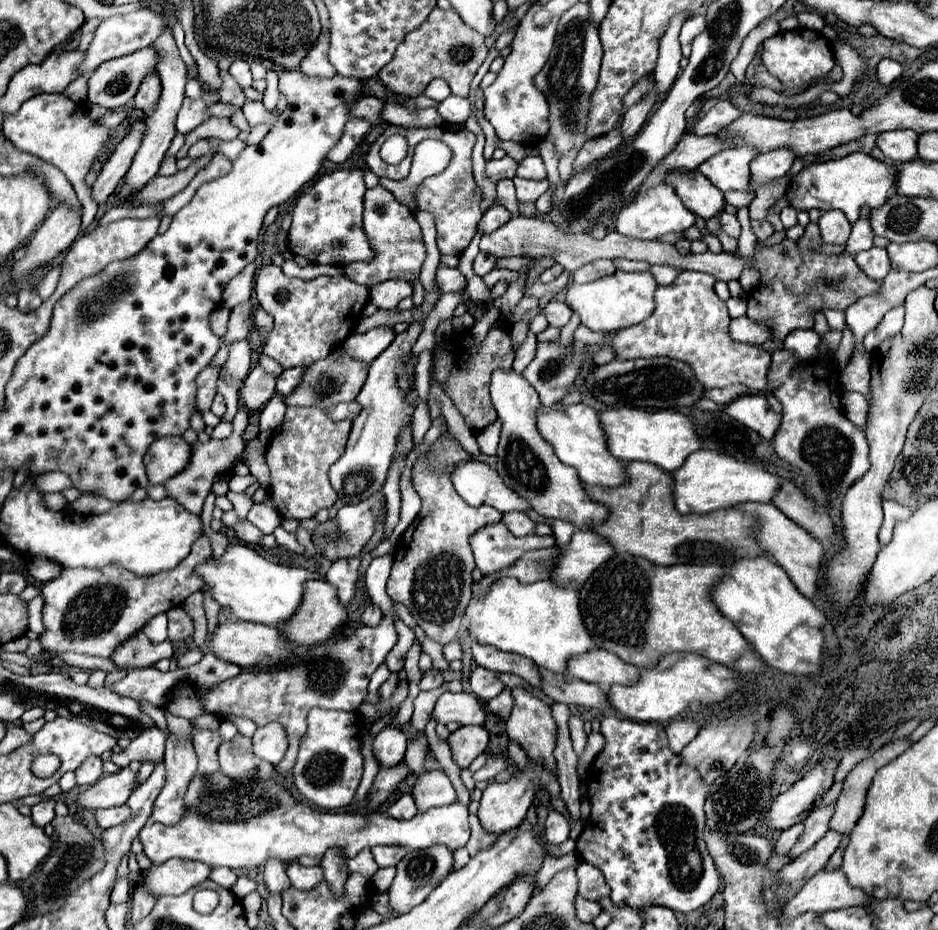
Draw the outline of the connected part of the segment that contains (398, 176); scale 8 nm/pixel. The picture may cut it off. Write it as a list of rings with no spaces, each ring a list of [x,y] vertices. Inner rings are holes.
[[[387,126],[385,132],[371,144],[369,152],[367,152],[367,166],[371,172],[377,172],[377,176],[387,176],[387,178],[393,178],[393,180],[403,180],[407,178],[409,174],[409,166],[411,166],[411,154],[413,154],[413,148],[423,140],[423,138],[439,138],[443,140],[451,150],[453,150],[453,160],[451,164],[437,176],[431,176],[427,180],[423,180],[417,188],[417,208],[419,210],[425,210],[429,214],[435,216],[435,228],[437,228],[437,246],[439,246],[439,252],[441,254],[453,254],[453,256],[459,256],[471,242],[471,238],[475,236],[477,232],[477,222],[481,220],[483,212],[481,212],[481,202],[483,202],[483,196],[477,196],[477,184],[473,180],[473,174],[471,174],[471,152],[473,152],[473,146],[475,146],[475,134],[469,132],[469,130],[457,130],[457,132],[451,132],[447,128],[417,128],[417,130],[403,130],[399,126]],[[393,134],[401,134],[407,138],[409,142],[409,152],[407,152],[407,158],[395,166],[389,166],[381,160],[379,156],[379,148],[381,144],[385,142],[387,136],[393,136]]]

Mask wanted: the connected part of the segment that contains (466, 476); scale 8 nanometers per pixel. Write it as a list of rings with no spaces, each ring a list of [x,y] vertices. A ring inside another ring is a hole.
[[[467,460],[455,466],[451,482],[459,496],[471,506],[487,504],[503,514],[513,512],[513,504],[517,504],[517,510],[523,510],[525,500],[507,488],[493,468],[479,460]]]

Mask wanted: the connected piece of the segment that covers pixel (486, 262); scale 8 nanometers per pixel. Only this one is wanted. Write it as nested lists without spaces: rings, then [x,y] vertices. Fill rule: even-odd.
[[[479,252],[473,262],[473,272],[477,276],[485,276],[487,272],[491,272],[495,268],[495,262],[497,262],[497,256],[489,256],[485,252]]]

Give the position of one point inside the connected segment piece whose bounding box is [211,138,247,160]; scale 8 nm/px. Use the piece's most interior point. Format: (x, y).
(230, 149)

